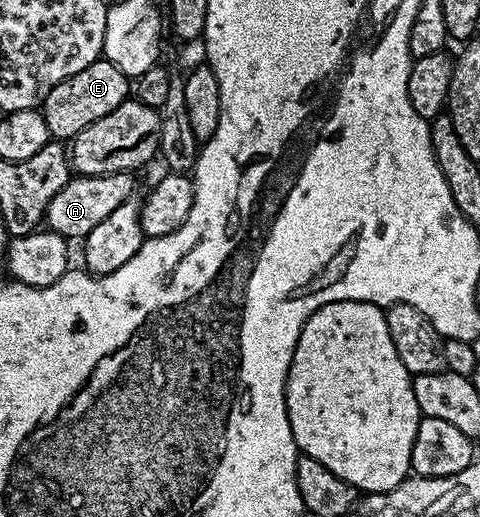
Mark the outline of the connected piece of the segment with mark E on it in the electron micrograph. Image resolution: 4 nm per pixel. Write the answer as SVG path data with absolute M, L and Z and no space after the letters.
M102 58L91 62L91 66L83 66L79 74L71 74L71 78L63 78L59 86L55 86L46 94L39 111L47 122L50 137L57 142L69 142L79 134L79 130L87 130L91 122L99 122L99 118L111 114L115 106L130 99L130 96L130 77L125 76L123 70L119 70L119 66Z

